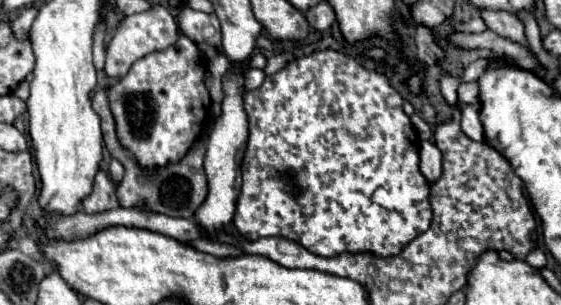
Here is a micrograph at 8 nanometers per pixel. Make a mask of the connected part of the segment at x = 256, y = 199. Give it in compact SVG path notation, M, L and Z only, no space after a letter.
M315 52L315 56L295 58L287 68L281 68L277 74L271 74L265 78L265 82L257 88L247 92L245 96L245 108L251 120L251 136L247 142L247 152L243 156L241 172L243 172L243 188L241 196L237 200L237 212L235 212L235 226L239 234L253 242L267 236L287 238L295 240L303 248L307 248L311 254L335 258L339 254L373 254L381 258L397 256L413 238L423 234L431 224L431 206L429 206L429 180L419 170L419 138L417 132L409 120L409 116L403 112L403 98L401 94L389 84L389 78L361 66L357 60L353 60L347 54L341 52Z

